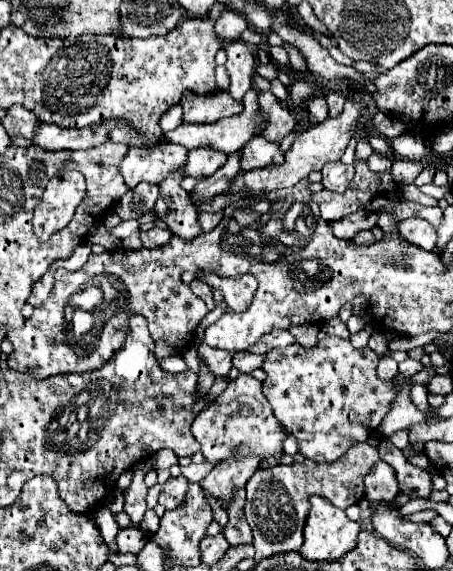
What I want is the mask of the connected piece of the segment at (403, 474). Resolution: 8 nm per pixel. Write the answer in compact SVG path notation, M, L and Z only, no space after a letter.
M388 438L380 440L378 452L380 452L380 458L394 468L402 494L406 494L410 498L418 498L418 496L428 498L430 496L430 492L432 492L430 472L408 464L408 460L402 454L402 450L396 448Z

